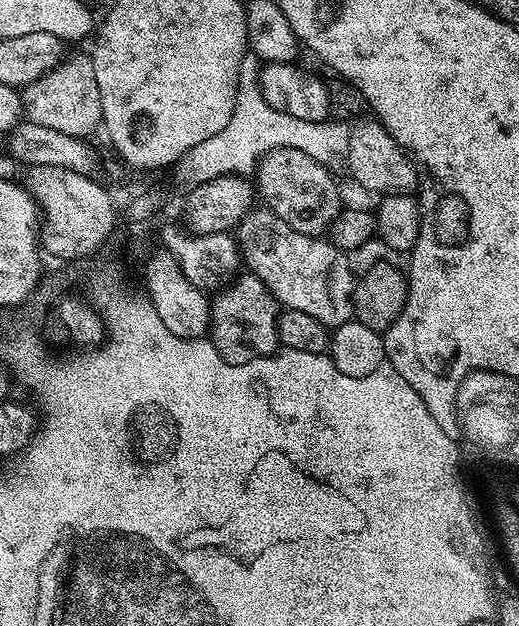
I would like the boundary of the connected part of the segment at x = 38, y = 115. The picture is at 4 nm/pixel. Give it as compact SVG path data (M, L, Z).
M83 55L69 61L22 90L25 117L32 125L51 127L53 131L61 131L64 135L87 139L103 123L101 91L97 89L97 75L93 71L90 56Z

